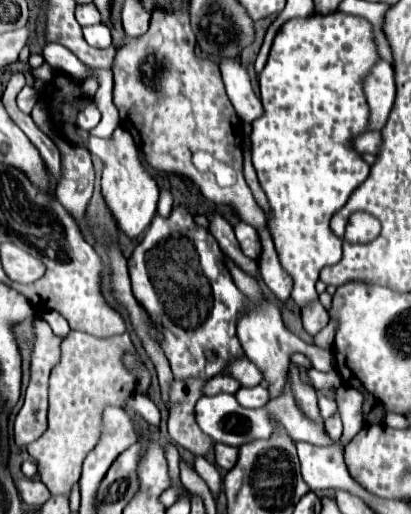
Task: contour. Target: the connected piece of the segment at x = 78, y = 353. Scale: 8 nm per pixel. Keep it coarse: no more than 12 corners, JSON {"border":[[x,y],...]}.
{"border":[[128,333],[64,339],[48,429],[26,447],[68,495],[100,439],[104,405],[136,387]]}

